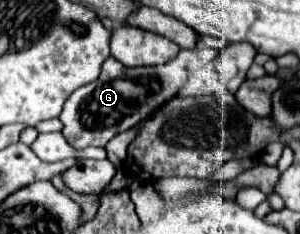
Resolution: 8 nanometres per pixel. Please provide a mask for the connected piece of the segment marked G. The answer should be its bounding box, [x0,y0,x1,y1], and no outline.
[59,49,201,149]

